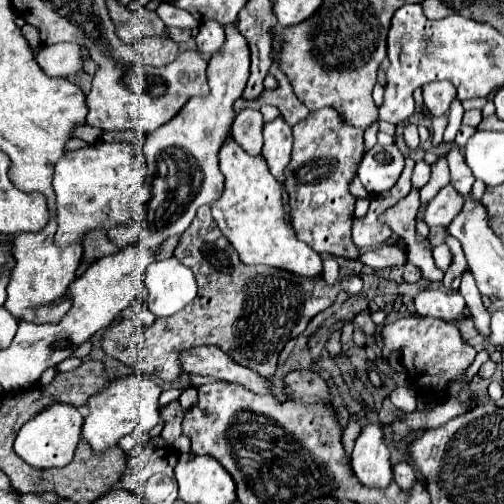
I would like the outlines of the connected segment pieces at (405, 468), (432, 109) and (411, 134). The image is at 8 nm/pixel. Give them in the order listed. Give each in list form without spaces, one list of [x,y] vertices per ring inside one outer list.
[[[403,460],[403,462],[397,462],[397,464],[393,466],[393,478],[395,478],[395,482],[397,482],[403,490],[409,490],[409,488],[413,486],[413,482],[415,482],[415,472],[413,472],[411,464]]]
[[[431,82],[423,86],[423,100],[425,100],[427,112],[433,116],[447,114],[455,96],[457,96],[457,90],[455,86],[451,86],[451,82]]]
[[[409,124],[409,126],[405,126],[403,131],[403,138],[405,142],[407,142],[407,146],[410,148],[419,146],[420,139],[418,134],[418,127],[415,126],[415,124]]]

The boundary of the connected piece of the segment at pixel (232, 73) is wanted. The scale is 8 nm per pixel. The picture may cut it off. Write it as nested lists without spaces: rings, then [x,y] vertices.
[[[237,24],[225,26],[225,44],[217,50],[207,68],[209,96],[191,98],[187,106],[167,124],[159,126],[149,134],[145,142],[147,154],[147,178],[151,178],[153,194],[159,194],[159,208],[147,208],[147,218],[135,226],[127,226],[127,230],[115,230],[111,240],[125,248],[127,244],[143,244],[157,246],[165,242],[169,236],[183,234],[195,212],[203,204],[215,202],[223,194],[225,176],[219,170],[219,148],[225,142],[225,136],[233,124],[235,112],[233,102],[241,98],[245,84],[249,78],[249,46],[245,36],[239,32]]]

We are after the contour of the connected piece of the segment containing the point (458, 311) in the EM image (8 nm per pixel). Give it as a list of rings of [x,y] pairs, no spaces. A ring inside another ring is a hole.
[[[423,290],[415,298],[415,308],[419,316],[435,316],[451,322],[465,312],[465,298],[459,292]]]

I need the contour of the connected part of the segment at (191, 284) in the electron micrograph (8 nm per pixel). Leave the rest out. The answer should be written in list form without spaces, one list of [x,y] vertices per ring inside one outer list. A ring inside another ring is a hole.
[[[177,258],[153,262],[147,270],[149,310],[155,316],[171,316],[183,310],[195,296],[197,284],[193,272]]]

